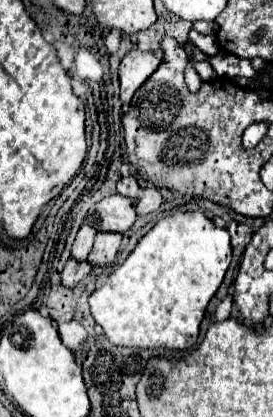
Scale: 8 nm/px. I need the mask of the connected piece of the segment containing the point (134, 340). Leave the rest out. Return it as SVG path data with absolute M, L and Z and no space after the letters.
M176 212L162 218L146 236L142 236L130 256L118 266L104 286L96 288L90 298L90 314L102 326L106 338L116 346L134 348L166 348L186 350L198 340L200 322L210 298L220 288L232 260L230 234L226 228L214 226L202 212Z

